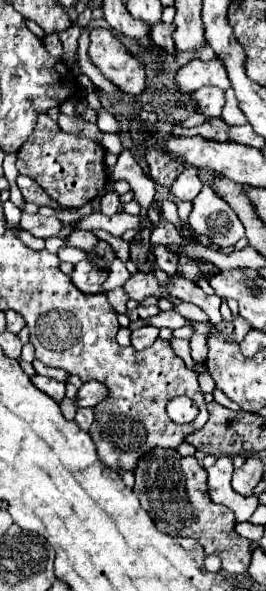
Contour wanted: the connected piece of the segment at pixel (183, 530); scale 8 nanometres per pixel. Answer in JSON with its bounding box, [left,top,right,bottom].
[134,449,250,575]

